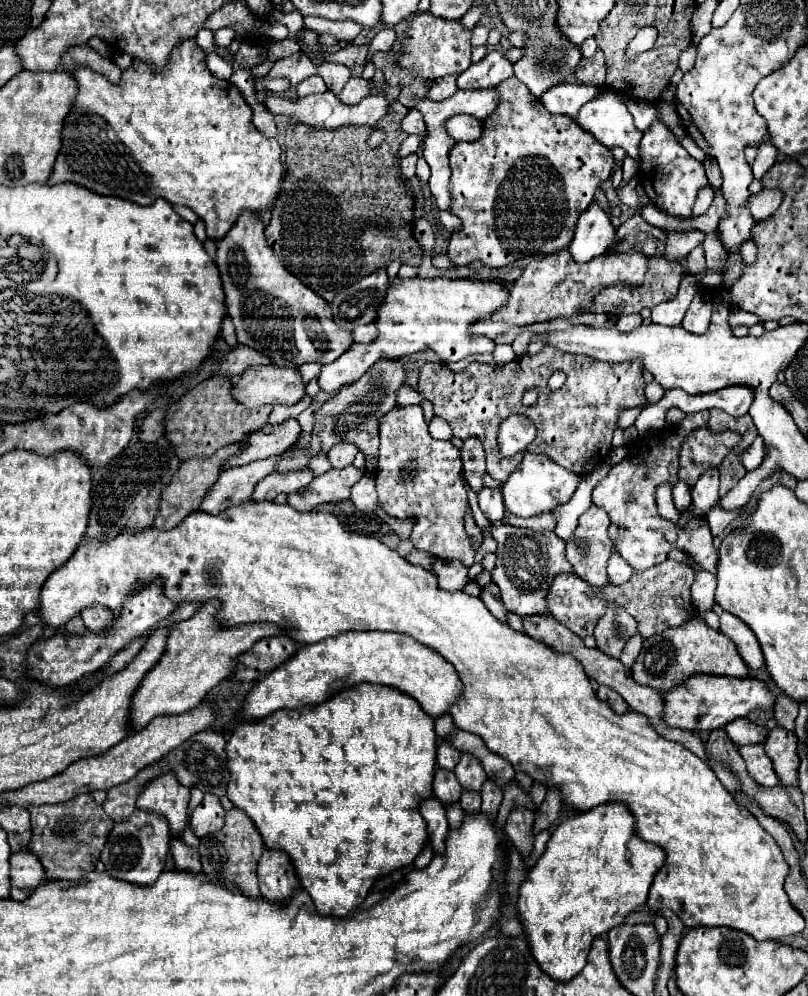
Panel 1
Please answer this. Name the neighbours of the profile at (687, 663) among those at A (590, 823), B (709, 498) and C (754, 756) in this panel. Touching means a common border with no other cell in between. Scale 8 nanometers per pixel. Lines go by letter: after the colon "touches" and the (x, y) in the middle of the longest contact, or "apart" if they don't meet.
A: apart
B: apart
C: apart

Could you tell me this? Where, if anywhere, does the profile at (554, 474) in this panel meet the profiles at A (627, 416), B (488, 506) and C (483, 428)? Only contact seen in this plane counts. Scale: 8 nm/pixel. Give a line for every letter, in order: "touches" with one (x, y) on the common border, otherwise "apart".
A: apart
B: touches (503, 499)
C: touches (555, 462)

